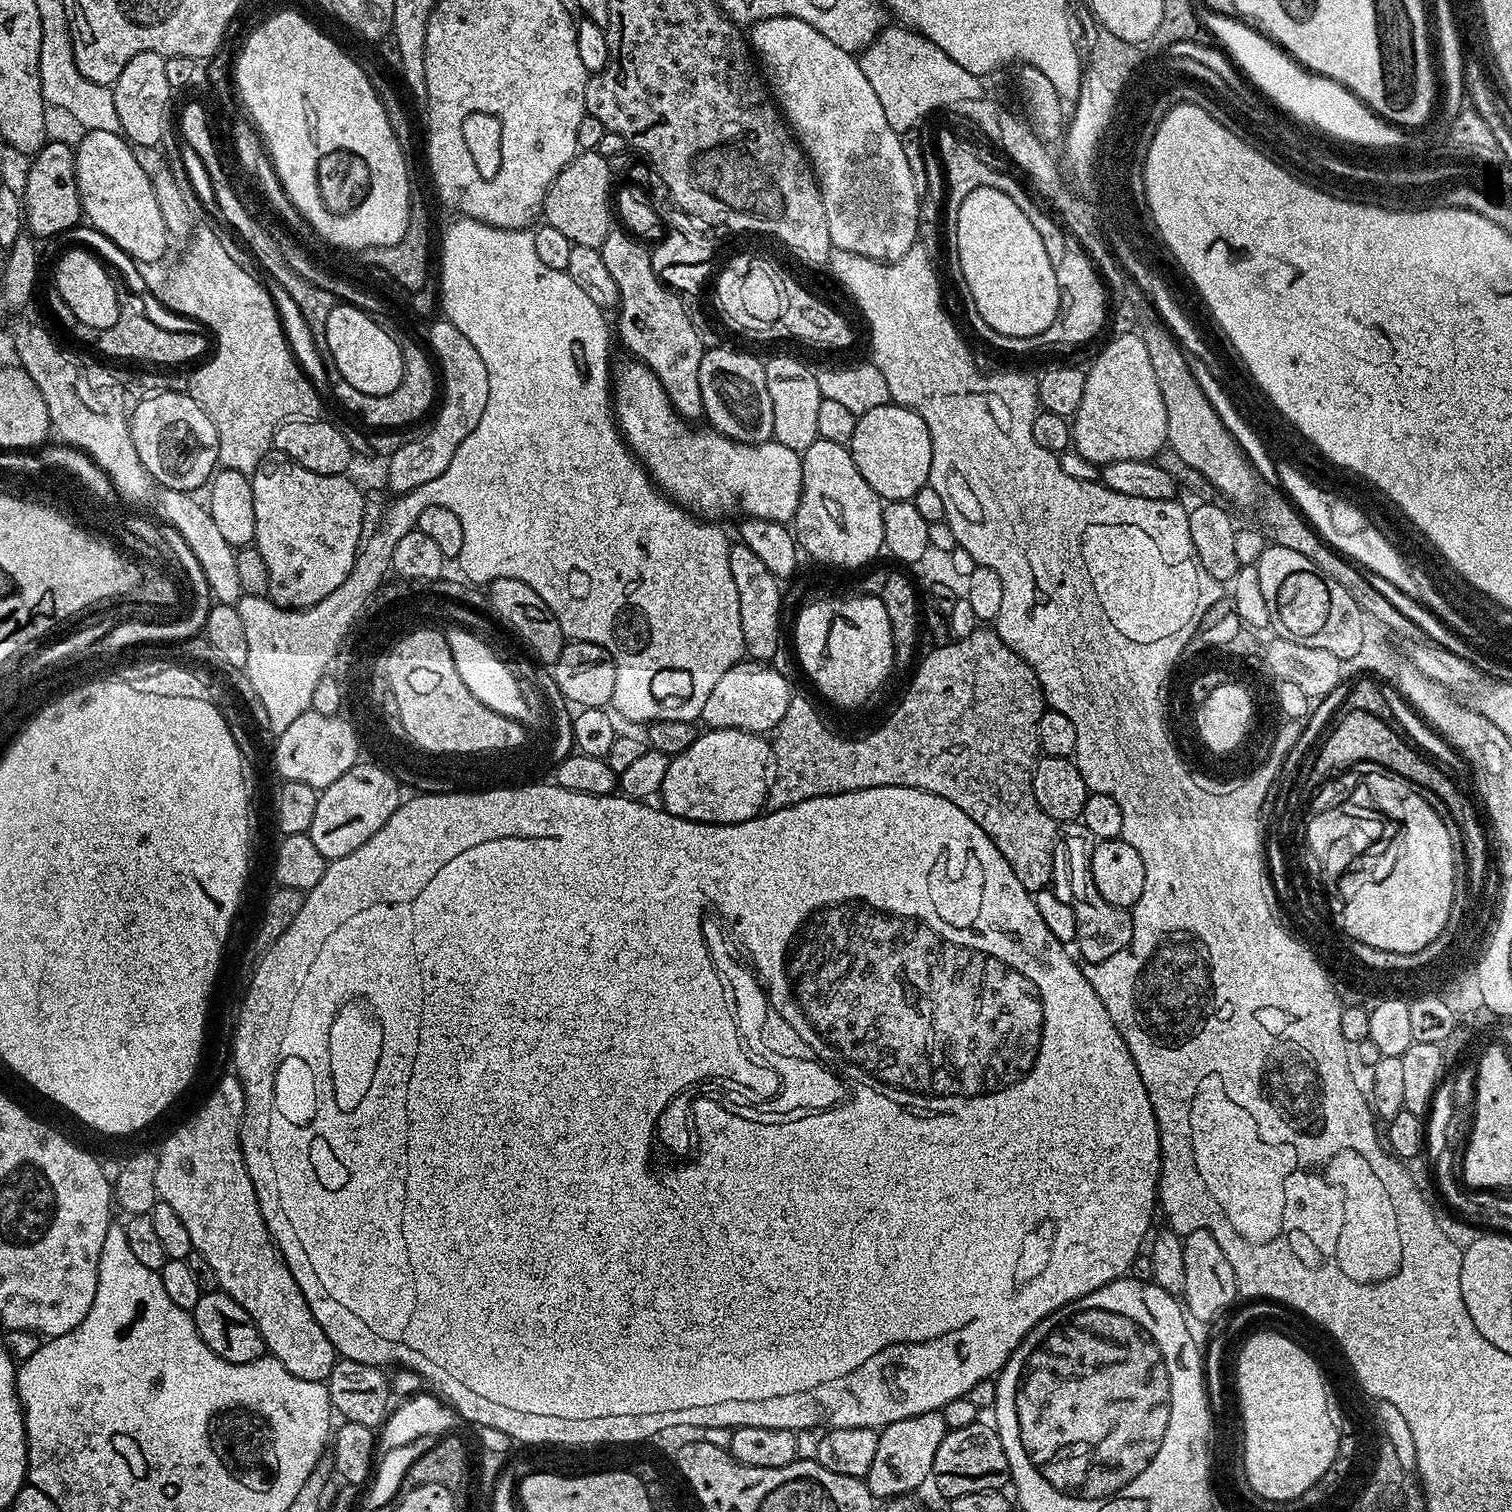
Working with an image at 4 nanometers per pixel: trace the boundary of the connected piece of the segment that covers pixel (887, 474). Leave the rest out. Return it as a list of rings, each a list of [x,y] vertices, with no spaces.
[[[889,402],[862,414],[854,426],[850,451],[858,474],[870,482],[881,501],[911,500],[928,484],[932,461],[930,430],[914,410],[900,404]]]

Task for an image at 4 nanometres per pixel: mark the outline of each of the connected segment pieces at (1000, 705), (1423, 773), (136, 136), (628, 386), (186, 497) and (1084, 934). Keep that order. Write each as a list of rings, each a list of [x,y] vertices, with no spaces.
[[[981,626],[970,634],[970,638],[965,640],[952,640],[947,644],[941,644],[931,649],[919,657],[914,671],[911,673],[912,681],[908,684],[908,689],[904,692],[904,697],[900,700],[900,705],[888,716],[888,721],[881,728],[876,728],[873,732],[868,732],[865,736],[860,736],[857,740],[847,740],[844,736],[839,736],[836,732],[831,732],[824,725],[822,717],[816,713],[816,708],[804,696],[793,695],[786,709],[786,714],[778,722],[776,728],[770,736],[770,756],[774,761],[774,779],[768,786],[768,799],[766,801],[769,809],[788,808],[792,804],[797,804],[810,798],[819,796],[833,796],[834,794],[846,794],[854,790],[866,790],[874,786],[894,786],[895,788],[917,788],[926,790],[930,796],[941,796],[946,804],[958,806],[960,812],[965,812],[969,820],[973,820],[976,826],[989,836],[998,846],[1002,858],[1010,862],[1014,874],[1018,874],[1018,882],[1026,886],[1026,890],[1033,894],[1043,892],[1049,887],[1052,880],[1052,859],[1058,856],[1058,836],[1056,840],[1057,821],[1049,818],[1038,806],[1034,798],[1034,786],[1032,785],[1032,771],[1036,768],[1036,762],[1041,755],[1040,743],[1038,742],[1038,722],[1042,714],[1046,711],[1046,701],[1044,691],[1040,688],[1040,683],[1036,677],[1036,671],[1025,662],[991,627]]]
[[[1365,712],[1346,714],[1340,722],[1340,731],[1336,732],[1332,740],[1324,737],[1314,757],[1317,760],[1315,773],[1311,775],[1309,785],[1324,784],[1337,773],[1347,772],[1360,763],[1375,764],[1385,773],[1393,772],[1394,775],[1409,780],[1417,789],[1428,784],[1428,788],[1432,788],[1432,792],[1440,792],[1440,796],[1444,796],[1444,800],[1448,800],[1448,804],[1452,804],[1452,812],[1456,812],[1456,816],[1460,816],[1460,824],[1468,828],[1467,834],[1470,836],[1472,849],[1475,850],[1485,843],[1483,841],[1484,832],[1480,829],[1481,817],[1472,816],[1472,808],[1468,805],[1467,798],[1456,789],[1454,782],[1456,780],[1443,767],[1437,766],[1431,759],[1421,755],[1389,721],[1374,718],[1374,714]]]
[[[153,52],[134,54],[126,66],[122,66],[122,74],[118,74],[116,83],[111,85],[114,94],[114,107],[118,110],[120,132],[136,148],[154,148],[160,145],[162,138],[174,124],[174,93],[170,81],[166,78],[165,57]]]
[[[635,358],[625,359],[620,369],[615,369],[610,384],[612,407],[616,426],[633,456],[644,466],[653,485],[673,504],[700,518],[728,516],[731,512],[754,520],[769,520],[775,524],[787,525],[795,521],[798,502],[802,494],[802,456],[782,446],[777,440],[765,444],[747,444],[723,436],[711,426],[691,428],[689,421],[676,411],[672,399],[666,394],[662,382],[650,369]]]
[[[159,487],[153,493],[152,498],[157,512],[155,515],[163,523],[171,524],[182,534],[188,546],[190,546],[190,550],[198,558],[213,599],[217,603],[236,604],[243,595],[238,577],[236,552],[219,532],[211,511],[201,501],[199,503],[196,500],[197,497],[189,492]]]
[[[1083,835],[1080,836],[1068,836],[1065,840],[1063,837],[1062,840],[1063,855],[1064,852],[1068,855],[1068,888],[1072,891],[1070,903],[1074,910],[1074,918],[1076,919],[1074,948],[1078,956],[1078,951],[1080,951],[1081,957],[1079,956],[1079,959],[1081,961],[1089,964],[1097,964],[1106,958],[1111,958],[1113,954],[1118,954],[1118,950],[1122,950],[1130,942],[1130,938],[1132,937],[1132,914],[1129,909],[1110,906],[1110,902],[1106,902],[1106,898],[1102,898],[1102,894],[1098,894],[1098,886],[1094,886],[1094,878],[1092,877],[1090,848],[1087,843],[1084,845],[1085,837]]]

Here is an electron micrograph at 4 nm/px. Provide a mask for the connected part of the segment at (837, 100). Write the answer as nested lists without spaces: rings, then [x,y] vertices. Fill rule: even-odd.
[[[767,16],[751,25],[750,48],[775,103],[816,174],[833,249],[885,262],[906,254],[918,240],[922,196],[914,190],[910,162],[906,162],[906,153],[902,150],[901,133],[886,122],[882,102],[878,102],[878,94],[874,94],[866,74],[862,74],[859,59],[842,50],[842,46],[834,46],[826,34],[818,34],[814,26],[796,16]]]

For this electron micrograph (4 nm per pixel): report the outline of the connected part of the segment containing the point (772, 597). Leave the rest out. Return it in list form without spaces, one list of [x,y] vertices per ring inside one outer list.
[[[736,542],[728,549],[730,554],[730,574],[734,574],[734,586],[738,590],[738,610],[742,614],[742,638],[745,653],[753,661],[771,662],[775,650],[782,641],[780,634],[780,588],[781,581],[777,580],[770,570],[762,563],[762,558],[750,550],[743,542]]]

